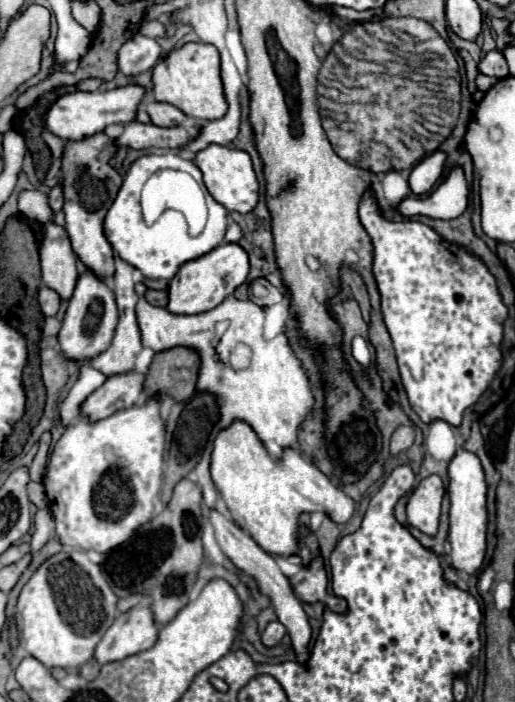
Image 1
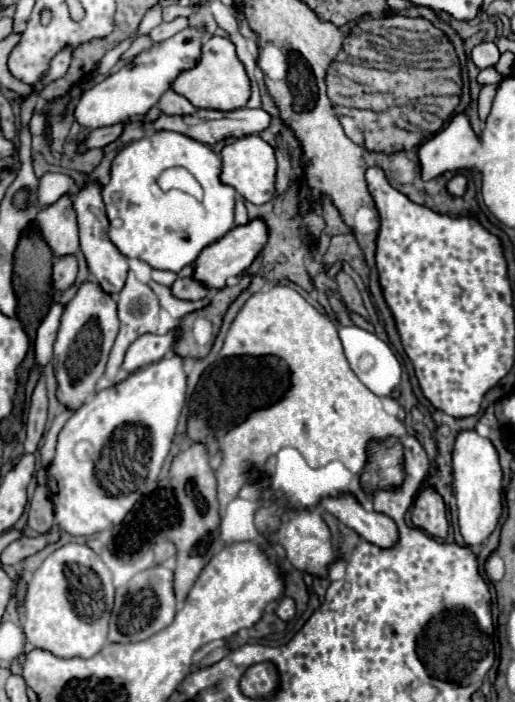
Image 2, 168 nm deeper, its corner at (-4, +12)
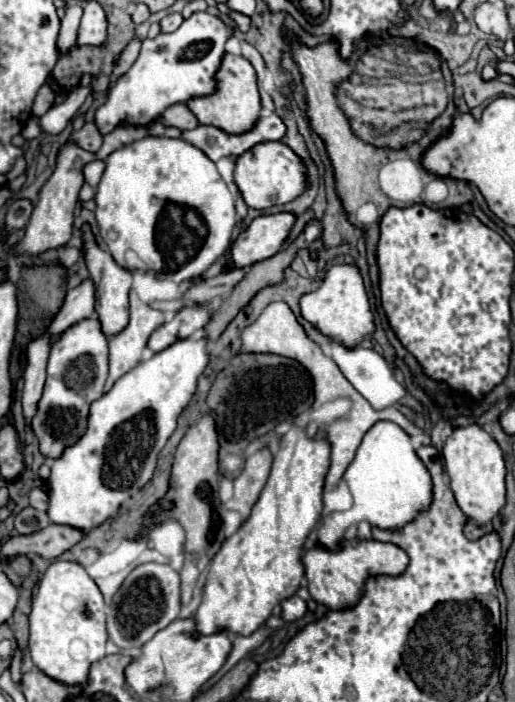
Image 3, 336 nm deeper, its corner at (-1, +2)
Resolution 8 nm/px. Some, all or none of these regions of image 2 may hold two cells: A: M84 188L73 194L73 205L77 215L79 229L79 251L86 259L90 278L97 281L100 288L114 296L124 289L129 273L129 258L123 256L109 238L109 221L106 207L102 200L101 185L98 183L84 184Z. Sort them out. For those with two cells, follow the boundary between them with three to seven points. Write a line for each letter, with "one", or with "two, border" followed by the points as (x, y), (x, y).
A: one

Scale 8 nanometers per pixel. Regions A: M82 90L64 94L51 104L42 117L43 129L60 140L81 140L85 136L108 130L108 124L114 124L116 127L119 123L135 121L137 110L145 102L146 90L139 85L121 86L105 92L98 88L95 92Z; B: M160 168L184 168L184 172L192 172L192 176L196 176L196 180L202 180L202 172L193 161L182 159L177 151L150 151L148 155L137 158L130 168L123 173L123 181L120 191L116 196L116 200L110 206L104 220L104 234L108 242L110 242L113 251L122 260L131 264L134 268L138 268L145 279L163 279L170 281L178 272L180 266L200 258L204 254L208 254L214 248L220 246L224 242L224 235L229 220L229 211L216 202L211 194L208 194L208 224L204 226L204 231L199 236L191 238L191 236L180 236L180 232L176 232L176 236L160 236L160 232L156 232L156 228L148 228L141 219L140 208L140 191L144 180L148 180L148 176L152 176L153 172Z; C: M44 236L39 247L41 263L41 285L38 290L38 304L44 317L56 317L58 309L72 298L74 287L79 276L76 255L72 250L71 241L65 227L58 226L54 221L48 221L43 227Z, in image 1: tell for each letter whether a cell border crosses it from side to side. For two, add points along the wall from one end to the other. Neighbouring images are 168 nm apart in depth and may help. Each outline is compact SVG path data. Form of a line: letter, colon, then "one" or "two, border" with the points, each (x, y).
A: one
B: one
C: two, border (42, 284), (50, 287), (57, 294), (62, 304)

